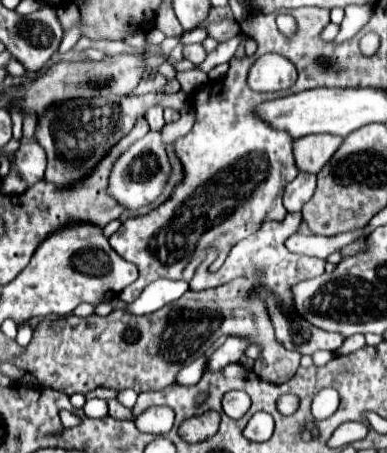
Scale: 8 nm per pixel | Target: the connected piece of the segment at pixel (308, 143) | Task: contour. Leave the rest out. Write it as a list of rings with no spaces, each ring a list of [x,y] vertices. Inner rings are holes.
[[[312,134],[298,138],[294,142],[294,158],[296,166],[302,172],[320,172],[324,164],[330,162],[330,156],[340,148],[344,138],[332,136],[332,134]]]

